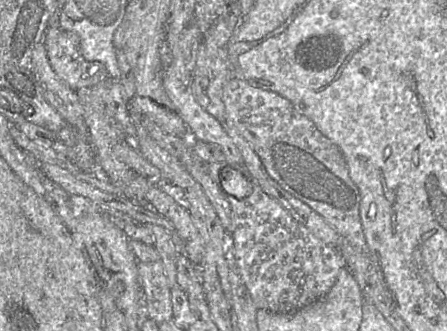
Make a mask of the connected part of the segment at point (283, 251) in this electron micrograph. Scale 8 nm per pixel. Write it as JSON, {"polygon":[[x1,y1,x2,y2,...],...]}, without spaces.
{"polygon":[[252,181,252,192,243,199,224,194,232,218,232,258,258,310,290,314,323,298,334,285,345,259,337,248,317,238,298,222,277,200]]}

